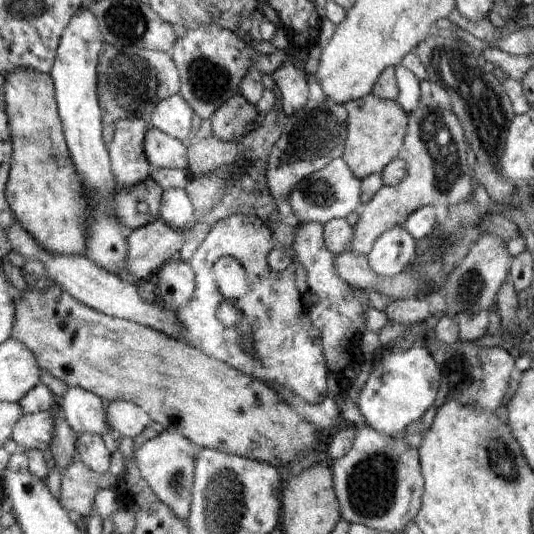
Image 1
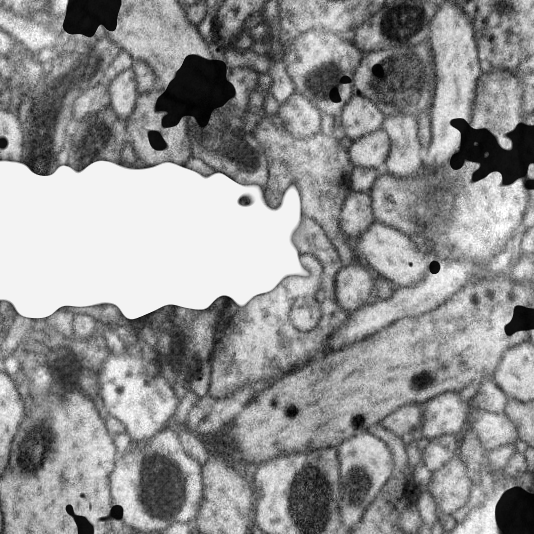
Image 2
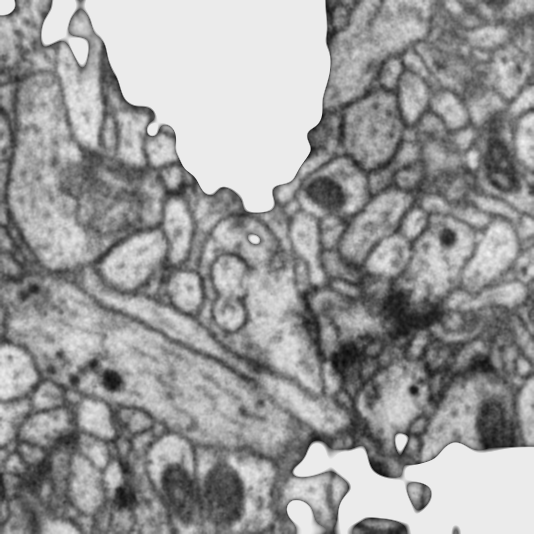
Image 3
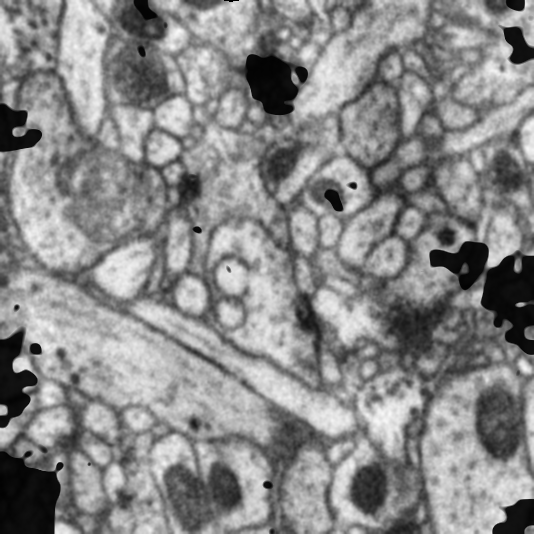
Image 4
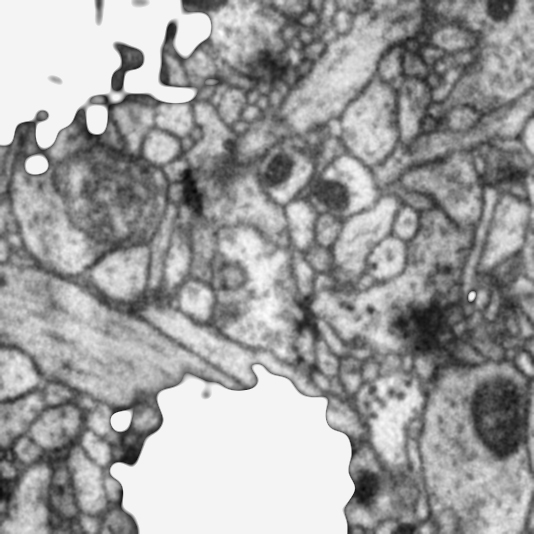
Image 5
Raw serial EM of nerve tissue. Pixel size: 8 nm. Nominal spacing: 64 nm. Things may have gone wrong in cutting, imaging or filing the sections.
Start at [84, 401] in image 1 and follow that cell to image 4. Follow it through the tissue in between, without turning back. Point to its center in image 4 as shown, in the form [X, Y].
[101, 419]

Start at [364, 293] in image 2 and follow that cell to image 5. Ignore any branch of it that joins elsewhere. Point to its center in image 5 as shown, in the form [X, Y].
[198, 300]

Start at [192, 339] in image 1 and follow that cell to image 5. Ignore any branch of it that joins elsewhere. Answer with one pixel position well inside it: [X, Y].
[268, 314]

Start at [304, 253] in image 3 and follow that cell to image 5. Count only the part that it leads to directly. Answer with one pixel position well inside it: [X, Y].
[301, 216]

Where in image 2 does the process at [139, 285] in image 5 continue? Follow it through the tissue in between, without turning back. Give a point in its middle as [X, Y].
[394, 256]

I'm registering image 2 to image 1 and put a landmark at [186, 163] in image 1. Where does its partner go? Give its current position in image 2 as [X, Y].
[347, 163]

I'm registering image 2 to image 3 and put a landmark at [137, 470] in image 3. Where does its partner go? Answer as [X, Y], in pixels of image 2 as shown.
[396, 470]

